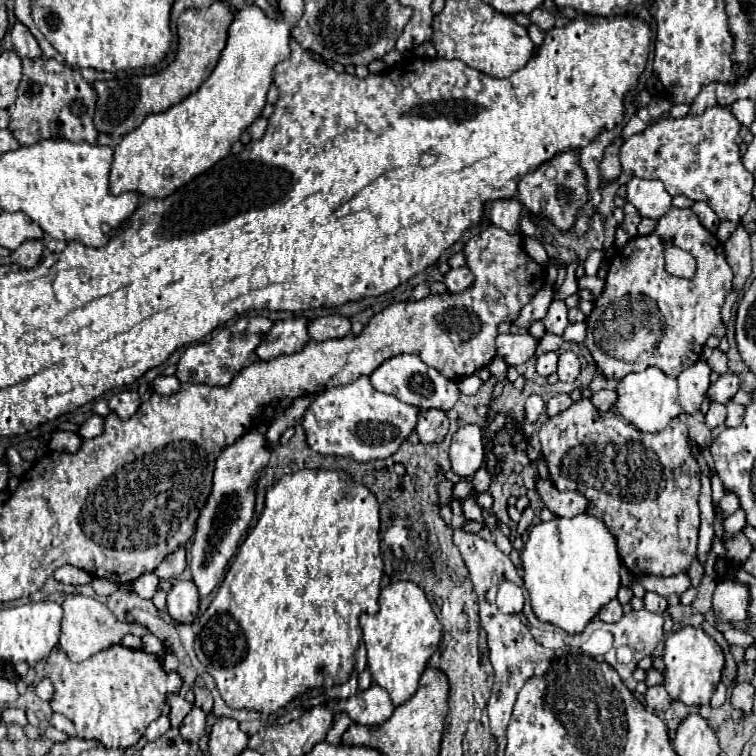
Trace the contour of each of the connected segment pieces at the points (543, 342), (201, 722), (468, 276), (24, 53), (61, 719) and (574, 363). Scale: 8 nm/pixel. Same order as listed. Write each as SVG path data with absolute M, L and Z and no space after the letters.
M546 333L545 336L539 340L536 356L550 351L557 352L563 343L564 339L562 336Z
M193 706L191 712L183 718L183 722L179 726L181 736L189 742L197 742L205 734L205 722L207 722L207 714L201 708Z
M467 266L461 268L453 268L445 274L445 286L449 292L463 292L467 288L473 286L473 272L469 272Z
M17 22L11 30L11 42L15 46L15 52L21 58L39 58L41 56L41 48L37 44L37 40L31 36L31 32L27 30L27 26L23 26L21 22Z
M53 714L53 718L51 718L51 724L57 728L57 730L63 730L67 736L77 736L77 732L75 732L75 728L73 728L73 722L69 720L69 718L65 718L65 716L61 716L61 714Z
M567 350L563 354L559 354L559 368L557 368L557 376L561 382L573 382L579 376L581 370L581 362L577 358L575 352Z

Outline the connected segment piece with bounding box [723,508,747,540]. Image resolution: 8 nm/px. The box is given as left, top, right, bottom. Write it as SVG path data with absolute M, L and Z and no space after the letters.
M739 508L733 516L725 518L725 522L723 522L725 540L727 540L727 538L733 538L737 532L741 532L741 528L743 528L743 526L747 526L747 524L745 524L745 514L743 514L743 510Z

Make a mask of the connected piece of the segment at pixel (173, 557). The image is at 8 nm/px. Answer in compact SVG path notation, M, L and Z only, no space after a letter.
M177 548L177 552L171 552L157 568L155 574L163 580L173 580L185 570L185 548Z

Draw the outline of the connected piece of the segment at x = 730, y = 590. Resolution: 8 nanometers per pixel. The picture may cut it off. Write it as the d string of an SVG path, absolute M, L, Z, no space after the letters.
M721 580L713 592L713 612L717 620L723 622L741 622L747 618L751 592L749 584L739 580Z

